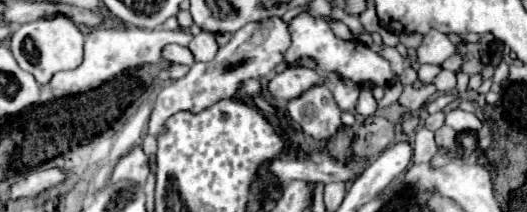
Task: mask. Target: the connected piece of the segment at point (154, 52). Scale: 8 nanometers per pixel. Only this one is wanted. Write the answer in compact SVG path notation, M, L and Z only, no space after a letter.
M123 26L123 28L93 30L93 32L85 34L85 60L83 60L83 64L75 70L55 74L53 80L43 86L43 98L57 98L57 96L69 96L69 94L93 90L93 88L105 84L107 80L111 80L113 76L117 76L119 72L123 72L127 68L137 68L137 66L159 62L161 60L161 48L165 44L175 42L175 44L187 46L191 42L191 38L193 38L193 34L189 34L189 32L183 32L183 30L169 32L169 30L163 30L163 28L141 30L141 28L135 28L135 26Z

